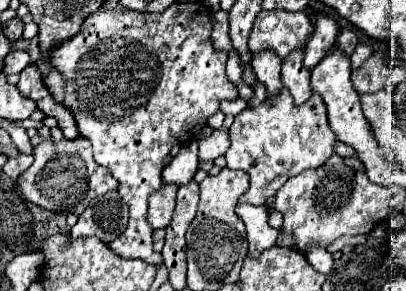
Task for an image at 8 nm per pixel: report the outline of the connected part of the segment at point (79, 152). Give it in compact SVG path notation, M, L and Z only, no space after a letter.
M46 124L38 130L43 142L34 146L34 164L20 174L16 188L24 200L52 212L76 214L80 216L92 198L106 194L110 190L118 190L118 182L96 164L92 158L92 144L84 136L76 136L74 140L62 138L60 142L52 142L50 129Z

